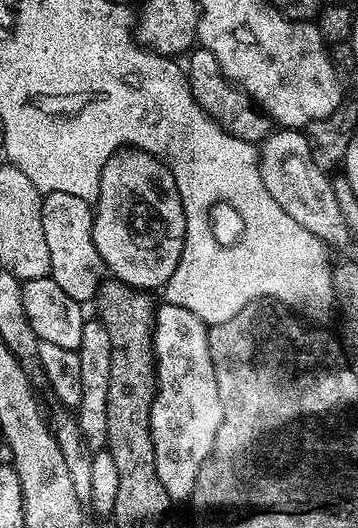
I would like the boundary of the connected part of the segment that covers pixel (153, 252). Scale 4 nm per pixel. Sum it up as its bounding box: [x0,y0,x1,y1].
[90,153,188,291]

